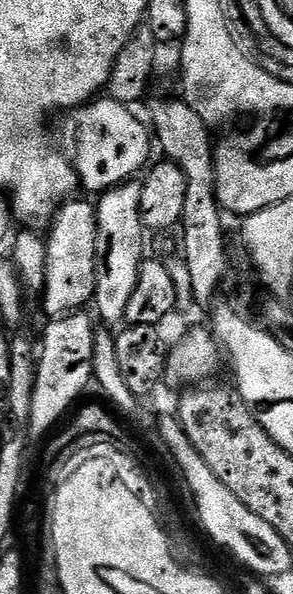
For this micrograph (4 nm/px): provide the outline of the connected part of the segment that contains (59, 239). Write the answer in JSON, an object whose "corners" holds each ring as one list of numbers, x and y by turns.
{"corners":[[68,199,54,213,49,224,51,233,46,233,45,236,47,265,41,299,44,310,51,318,86,309,92,303,95,294,95,255,97,254,95,204,92,201,75,199]]}

